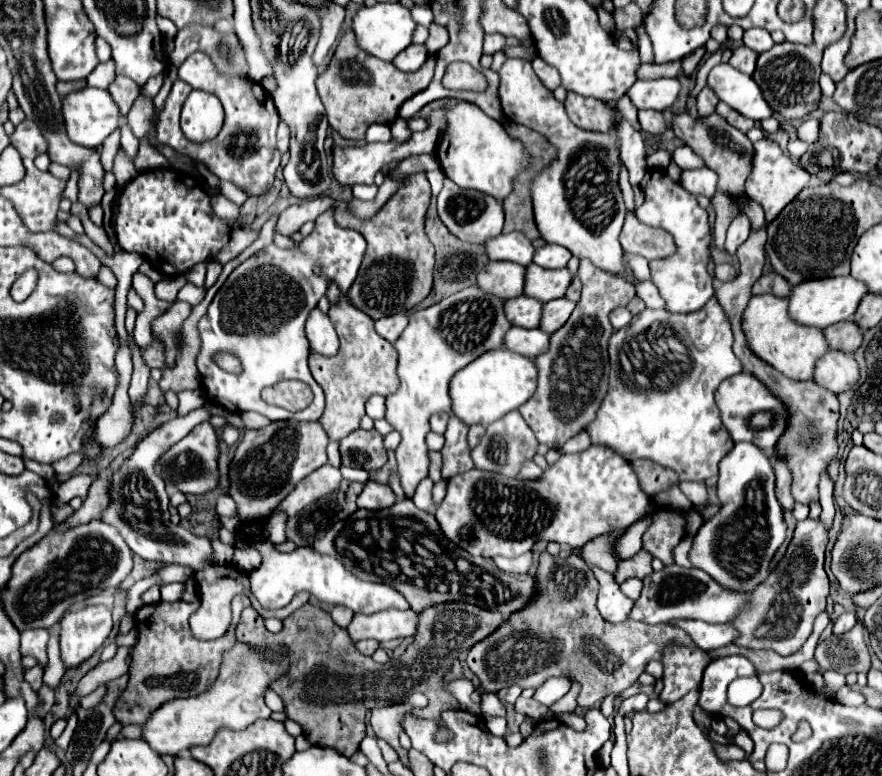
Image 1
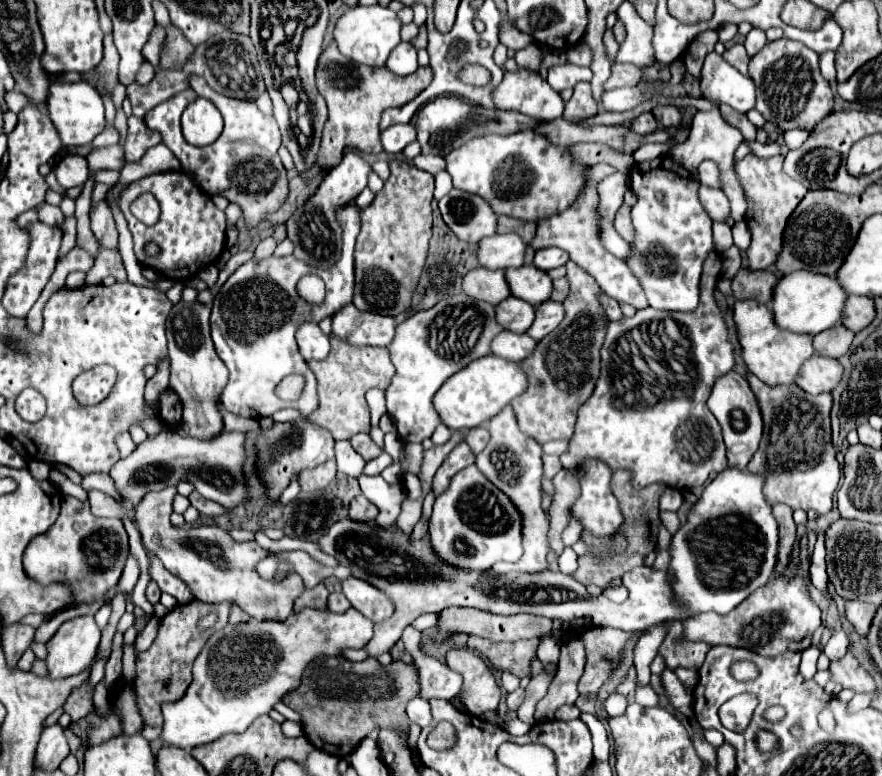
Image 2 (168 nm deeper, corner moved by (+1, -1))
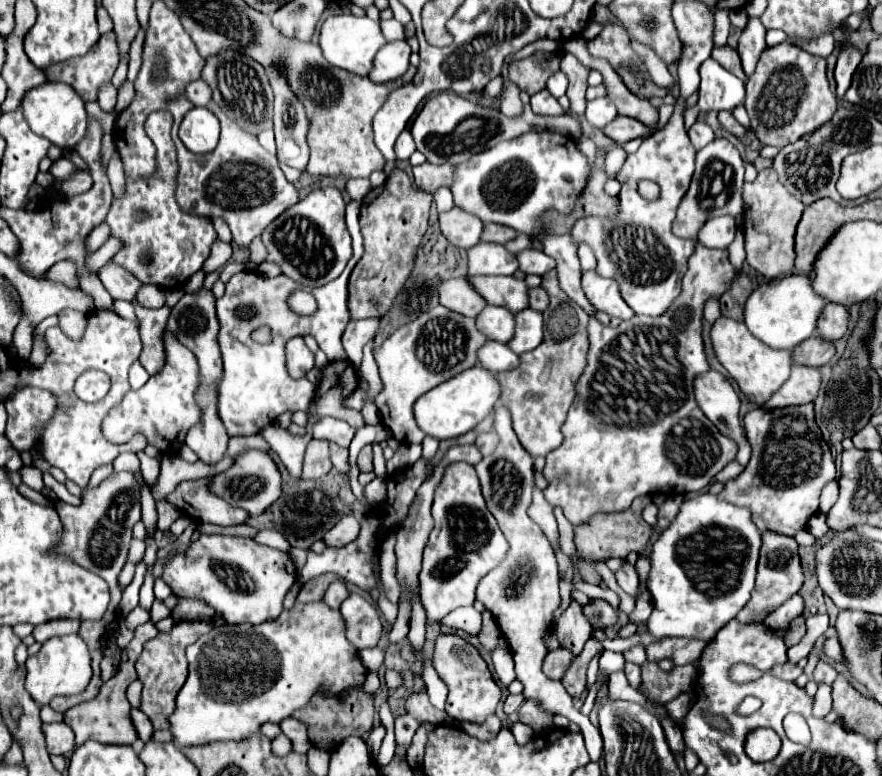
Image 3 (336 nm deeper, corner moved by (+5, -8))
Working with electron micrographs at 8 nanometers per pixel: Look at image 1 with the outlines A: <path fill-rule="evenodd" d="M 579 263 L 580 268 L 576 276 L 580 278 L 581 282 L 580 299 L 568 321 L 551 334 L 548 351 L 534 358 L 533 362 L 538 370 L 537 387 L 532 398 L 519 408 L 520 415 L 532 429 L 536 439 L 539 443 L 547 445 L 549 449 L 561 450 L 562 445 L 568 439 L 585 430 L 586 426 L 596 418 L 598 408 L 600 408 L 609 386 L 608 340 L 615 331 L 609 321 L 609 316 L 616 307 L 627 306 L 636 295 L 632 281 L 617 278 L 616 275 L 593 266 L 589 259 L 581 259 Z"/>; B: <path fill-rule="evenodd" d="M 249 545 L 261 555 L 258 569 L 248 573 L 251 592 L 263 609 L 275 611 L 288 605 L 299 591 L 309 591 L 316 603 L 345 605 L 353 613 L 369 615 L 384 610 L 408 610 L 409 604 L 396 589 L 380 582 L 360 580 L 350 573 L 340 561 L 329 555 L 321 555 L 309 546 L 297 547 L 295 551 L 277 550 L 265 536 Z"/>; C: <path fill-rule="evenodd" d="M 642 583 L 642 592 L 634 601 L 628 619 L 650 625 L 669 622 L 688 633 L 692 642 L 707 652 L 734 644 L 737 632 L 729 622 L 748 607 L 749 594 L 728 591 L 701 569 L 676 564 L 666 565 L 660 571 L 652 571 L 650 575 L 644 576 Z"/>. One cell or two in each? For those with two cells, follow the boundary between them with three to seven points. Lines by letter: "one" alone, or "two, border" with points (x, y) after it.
A: one
B: one
C: two, border (669, 622), (672, 619), (686, 618), (712, 623), (726, 622), (728, 624)

